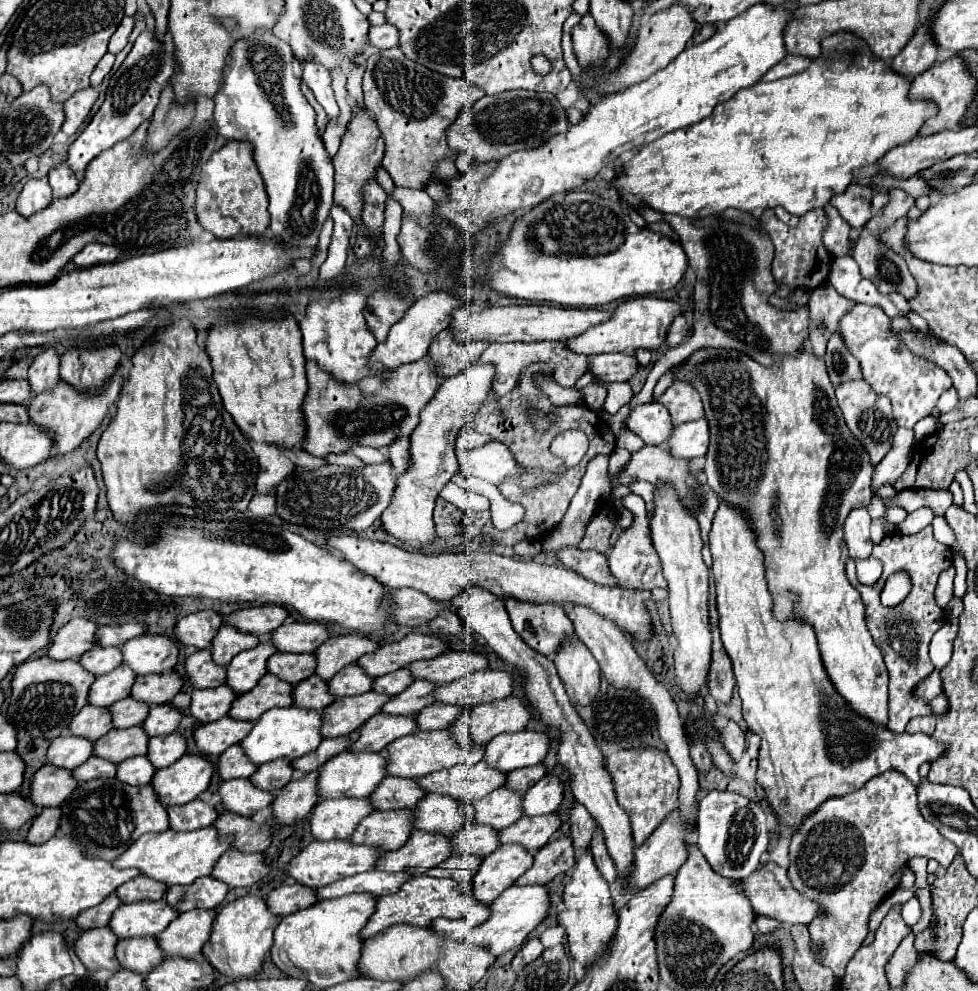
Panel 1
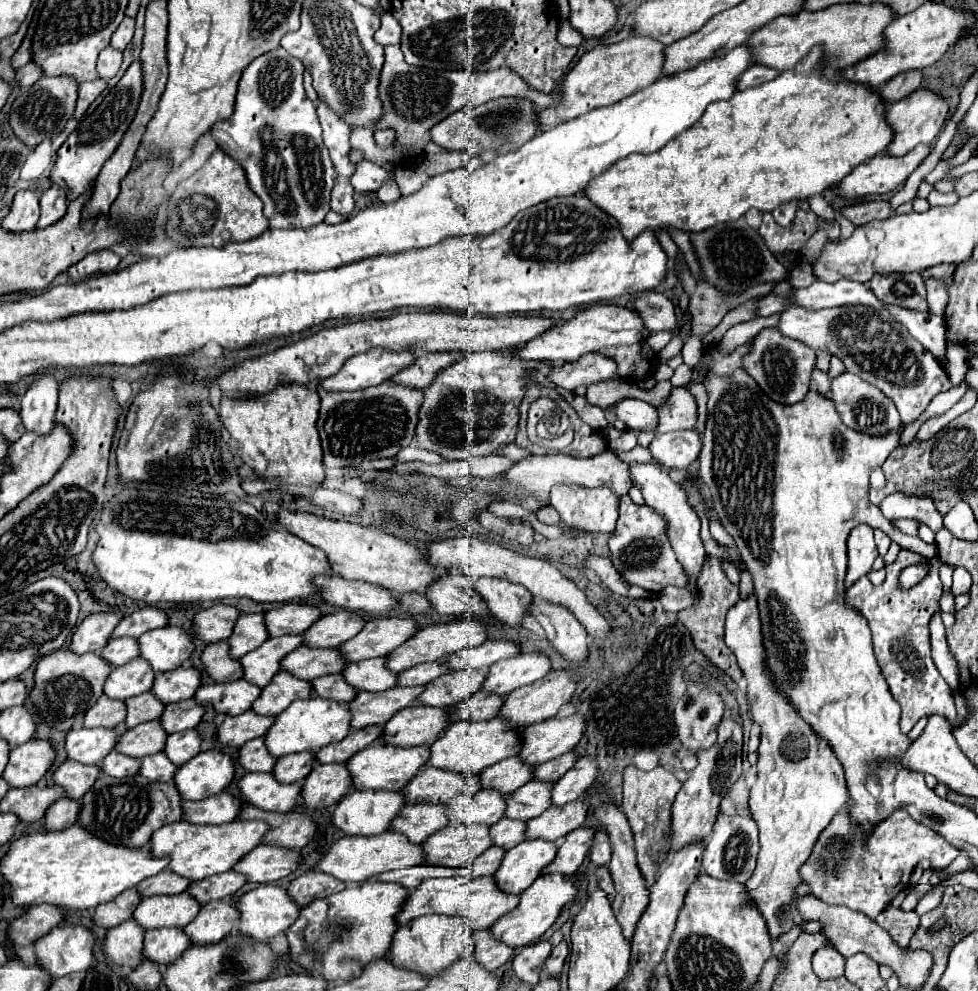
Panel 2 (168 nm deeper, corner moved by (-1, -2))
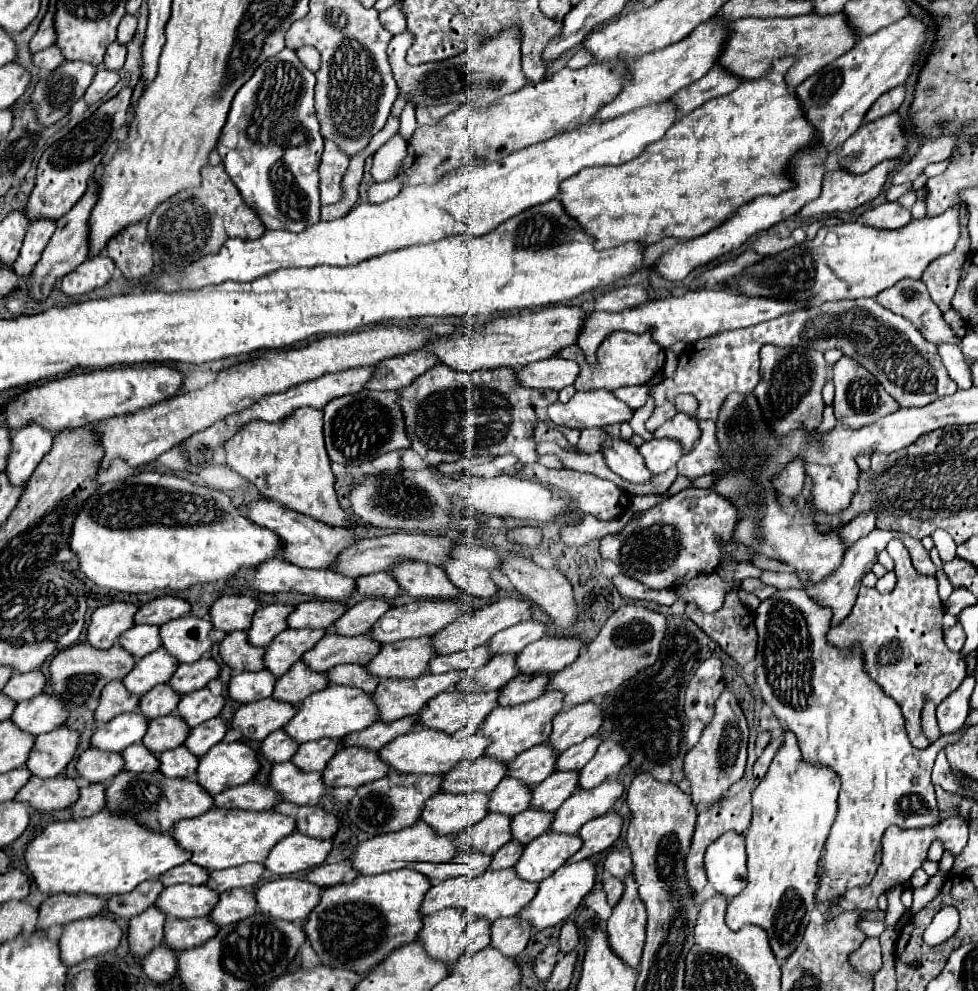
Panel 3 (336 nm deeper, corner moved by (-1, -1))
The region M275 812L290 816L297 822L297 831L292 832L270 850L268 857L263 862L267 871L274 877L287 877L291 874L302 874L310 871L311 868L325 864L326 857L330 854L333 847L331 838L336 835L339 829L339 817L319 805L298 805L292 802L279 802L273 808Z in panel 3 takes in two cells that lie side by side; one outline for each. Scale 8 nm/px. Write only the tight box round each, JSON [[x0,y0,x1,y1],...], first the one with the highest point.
[[275,802,339,839],[263,831,332,877]]

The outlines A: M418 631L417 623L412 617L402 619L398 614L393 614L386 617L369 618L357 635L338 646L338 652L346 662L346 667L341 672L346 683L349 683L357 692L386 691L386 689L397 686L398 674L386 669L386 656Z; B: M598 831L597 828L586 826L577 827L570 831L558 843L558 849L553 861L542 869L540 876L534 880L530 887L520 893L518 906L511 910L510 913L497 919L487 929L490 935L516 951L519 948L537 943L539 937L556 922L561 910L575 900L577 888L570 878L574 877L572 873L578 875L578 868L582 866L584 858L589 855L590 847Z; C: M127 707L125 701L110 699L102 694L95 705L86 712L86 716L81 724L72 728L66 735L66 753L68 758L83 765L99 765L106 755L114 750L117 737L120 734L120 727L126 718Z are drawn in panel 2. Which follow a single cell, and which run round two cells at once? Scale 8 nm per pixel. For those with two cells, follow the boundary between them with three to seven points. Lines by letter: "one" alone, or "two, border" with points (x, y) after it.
A: two, border (385, 656), (375, 656), (346, 664)
B: two, border (541, 874), (557, 872), (570, 877)
C: two, border (80, 726), (88, 728), (97, 726), (119, 728)

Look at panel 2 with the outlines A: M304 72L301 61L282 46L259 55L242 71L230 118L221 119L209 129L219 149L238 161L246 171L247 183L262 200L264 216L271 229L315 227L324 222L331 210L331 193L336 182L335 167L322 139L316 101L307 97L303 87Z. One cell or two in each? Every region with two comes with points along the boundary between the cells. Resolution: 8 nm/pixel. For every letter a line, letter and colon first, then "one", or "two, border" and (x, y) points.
A: one

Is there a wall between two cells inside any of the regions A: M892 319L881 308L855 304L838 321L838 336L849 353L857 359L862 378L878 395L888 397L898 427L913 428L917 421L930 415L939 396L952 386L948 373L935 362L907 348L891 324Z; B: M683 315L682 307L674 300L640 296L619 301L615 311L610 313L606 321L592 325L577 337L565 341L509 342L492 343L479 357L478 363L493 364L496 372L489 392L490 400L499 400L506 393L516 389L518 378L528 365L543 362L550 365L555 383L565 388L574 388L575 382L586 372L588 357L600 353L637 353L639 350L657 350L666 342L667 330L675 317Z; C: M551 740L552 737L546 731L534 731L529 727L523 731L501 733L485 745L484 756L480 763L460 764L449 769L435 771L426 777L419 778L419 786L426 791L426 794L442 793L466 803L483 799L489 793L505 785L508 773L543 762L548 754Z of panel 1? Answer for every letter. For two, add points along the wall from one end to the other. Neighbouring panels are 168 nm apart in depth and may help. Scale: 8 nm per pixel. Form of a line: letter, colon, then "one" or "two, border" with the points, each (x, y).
A: one
B: two, border (563, 342), (570, 351), (587, 357)
C: two, border (482, 761), (495, 766), (507, 773)

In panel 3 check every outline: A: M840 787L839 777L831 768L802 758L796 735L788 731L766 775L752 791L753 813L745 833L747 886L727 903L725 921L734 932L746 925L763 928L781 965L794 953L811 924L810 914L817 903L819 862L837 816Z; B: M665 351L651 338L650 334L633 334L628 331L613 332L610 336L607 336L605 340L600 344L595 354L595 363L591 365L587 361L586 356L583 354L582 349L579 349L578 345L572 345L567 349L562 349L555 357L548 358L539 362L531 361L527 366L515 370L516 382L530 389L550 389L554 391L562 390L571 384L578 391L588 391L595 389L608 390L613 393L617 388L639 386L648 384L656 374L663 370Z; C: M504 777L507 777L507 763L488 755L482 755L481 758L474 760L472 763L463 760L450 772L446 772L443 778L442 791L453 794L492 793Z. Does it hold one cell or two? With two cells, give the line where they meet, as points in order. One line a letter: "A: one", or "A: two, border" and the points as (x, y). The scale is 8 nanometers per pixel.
A: one
B: two, border (556, 357), (568, 358), (578, 364), (577, 375), (573, 381), (574, 384)
C: one

